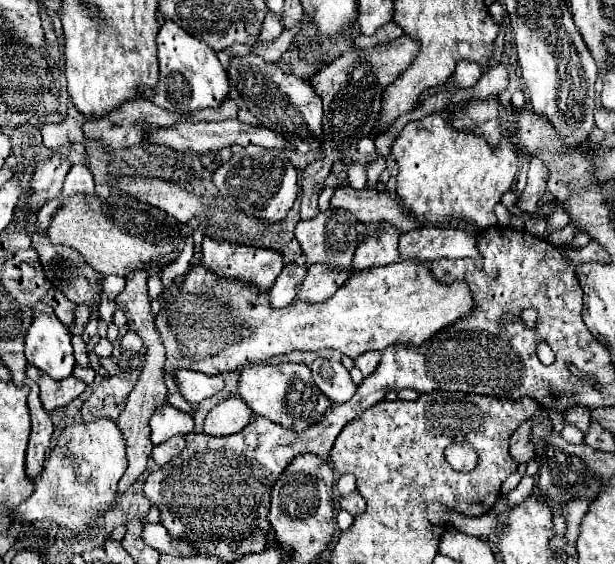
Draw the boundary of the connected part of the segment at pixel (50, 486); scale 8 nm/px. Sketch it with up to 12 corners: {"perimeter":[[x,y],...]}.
{"perimeter":[[68,425],[18,513],[86,533],[116,501],[124,437]]}

